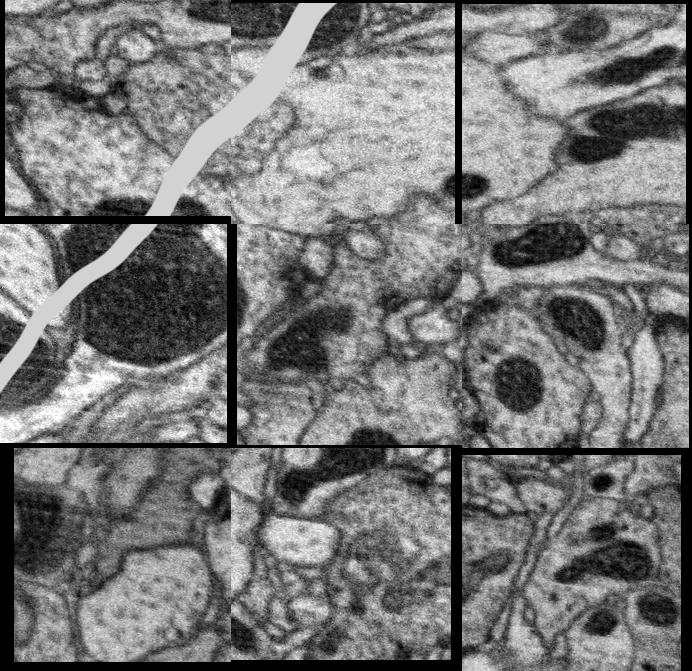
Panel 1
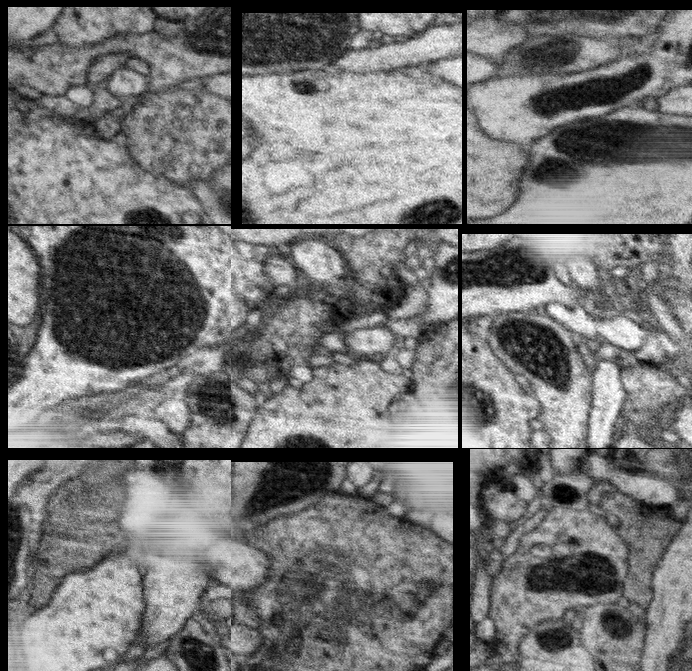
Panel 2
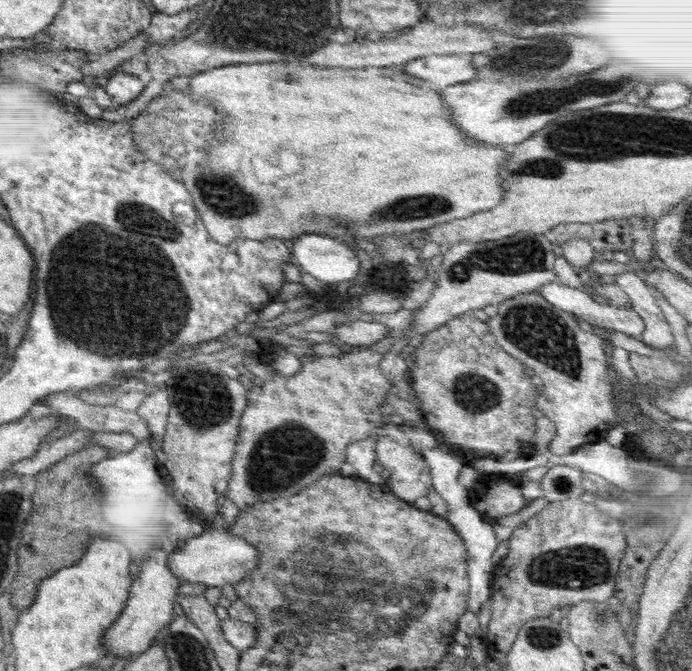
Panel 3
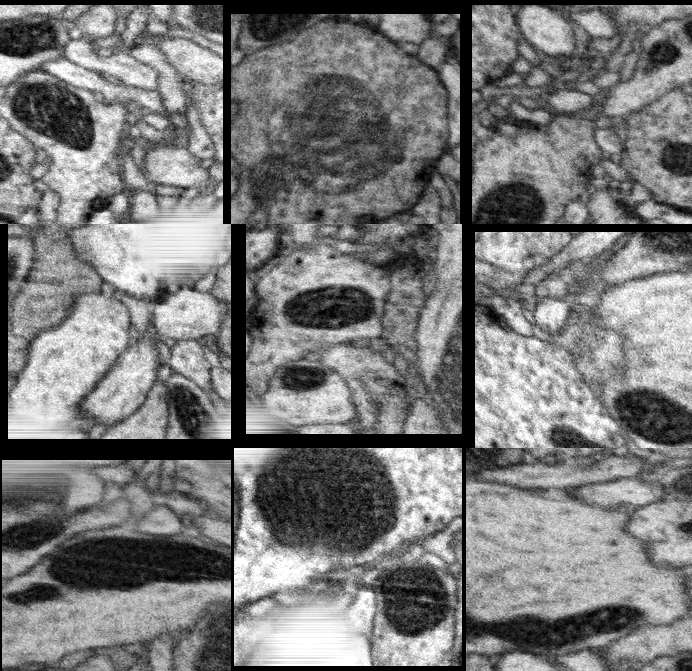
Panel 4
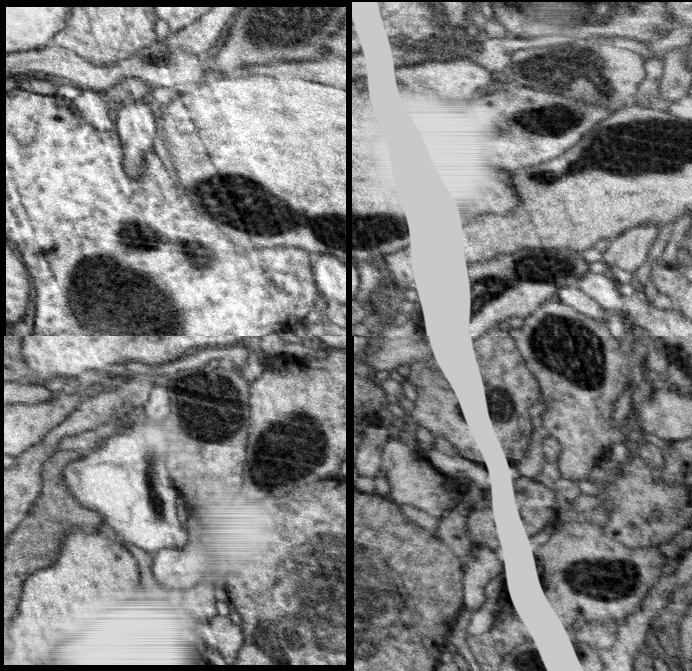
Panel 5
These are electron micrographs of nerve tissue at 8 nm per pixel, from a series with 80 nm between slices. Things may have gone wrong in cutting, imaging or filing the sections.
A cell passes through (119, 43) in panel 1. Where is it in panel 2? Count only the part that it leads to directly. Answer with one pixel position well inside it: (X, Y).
(126, 84)

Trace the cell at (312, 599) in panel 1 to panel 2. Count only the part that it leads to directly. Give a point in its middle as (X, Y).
(241, 640)

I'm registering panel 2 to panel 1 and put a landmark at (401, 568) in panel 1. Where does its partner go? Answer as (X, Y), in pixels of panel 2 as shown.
(344, 598)

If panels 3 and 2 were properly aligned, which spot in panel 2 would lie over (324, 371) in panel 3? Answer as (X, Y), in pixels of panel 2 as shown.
(328, 378)

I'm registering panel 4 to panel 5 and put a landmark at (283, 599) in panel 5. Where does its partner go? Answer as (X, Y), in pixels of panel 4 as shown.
(275, 146)

